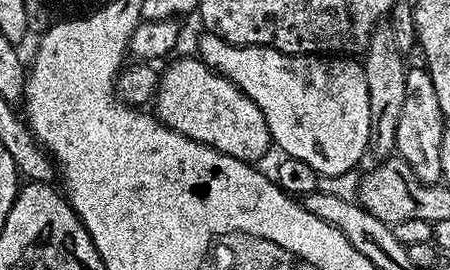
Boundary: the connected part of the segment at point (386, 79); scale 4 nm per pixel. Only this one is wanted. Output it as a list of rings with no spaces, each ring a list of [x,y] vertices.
[[[381,23],[372,28],[370,43],[364,48],[362,64],[366,75],[366,87],[370,91],[370,139],[371,156],[383,159],[396,153],[398,119],[402,116],[402,103],[406,100],[406,75],[409,66],[404,65],[405,54],[398,51],[391,24]]]

